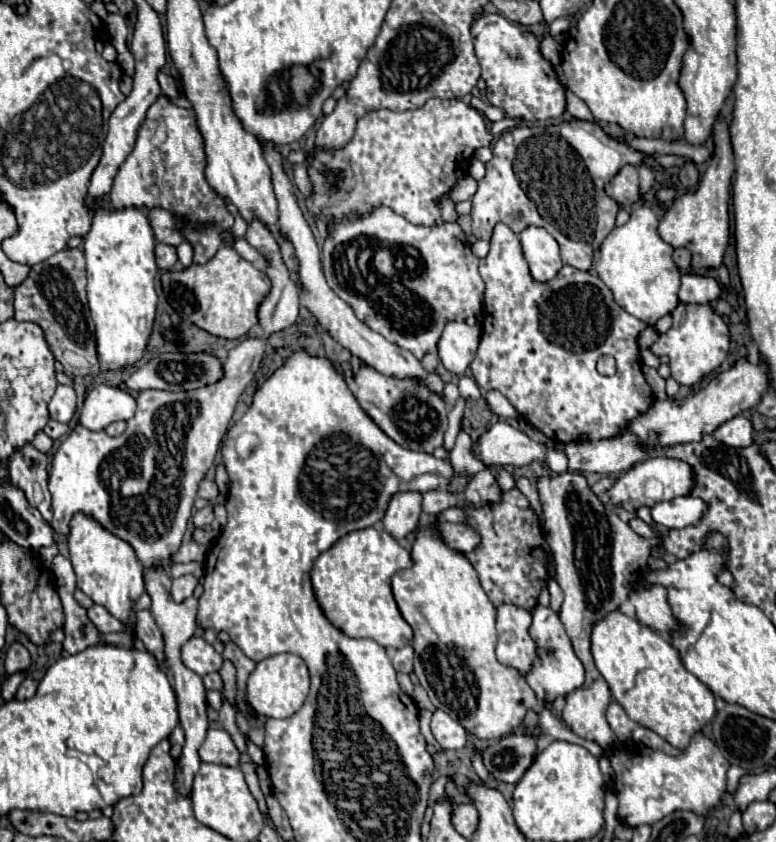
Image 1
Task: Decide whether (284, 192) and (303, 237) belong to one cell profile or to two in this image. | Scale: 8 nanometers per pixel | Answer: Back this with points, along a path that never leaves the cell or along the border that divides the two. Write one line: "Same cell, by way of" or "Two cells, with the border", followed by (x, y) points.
Same cell, by way of (290, 215)

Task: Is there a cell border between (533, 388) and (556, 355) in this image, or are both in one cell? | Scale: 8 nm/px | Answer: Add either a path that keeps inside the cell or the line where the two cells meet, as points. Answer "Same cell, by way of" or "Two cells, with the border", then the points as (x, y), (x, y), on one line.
Same cell, by way of (535, 384), (529, 374), (545, 350)

